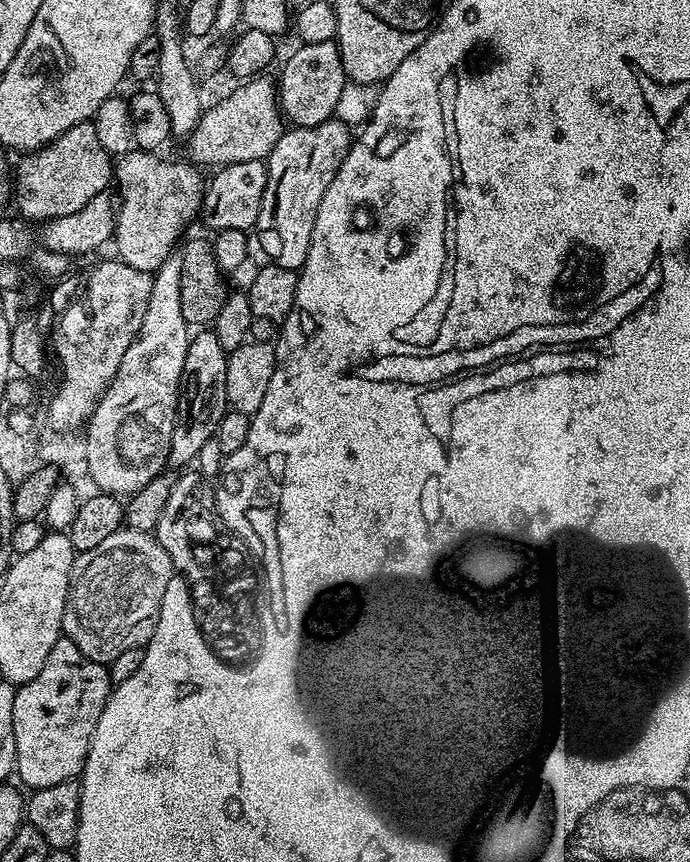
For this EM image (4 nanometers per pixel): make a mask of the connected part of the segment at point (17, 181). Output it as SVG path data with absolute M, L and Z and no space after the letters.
M95 123L79 124L66 134L62 134L54 142L36 152L29 152L19 157L20 165L14 168L14 204L20 207L20 212L28 220L47 222L54 218L62 218L74 214L74 210L82 210L90 198L105 191L114 180L114 160L107 150L98 142Z

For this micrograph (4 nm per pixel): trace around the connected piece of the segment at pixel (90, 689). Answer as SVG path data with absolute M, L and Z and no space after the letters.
M62 638L54 642L54 650L50 650L46 666L38 670L38 678L34 678L29 684L19 685L14 698L14 738L18 741L15 775L20 776L19 783L25 789L58 786L58 782L76 780L79 777L84 771L84 763L92 745L92 735L98 726L98 718L102 718L102 710L113 687L109 669L86 658L74 641Z

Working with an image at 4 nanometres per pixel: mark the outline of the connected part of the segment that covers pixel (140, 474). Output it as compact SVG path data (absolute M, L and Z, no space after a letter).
M173 254L166 258L166 262L162 262L162 266L152 277L152 289L150 290L150 298L146 304L146 314L142 314L142 326L138 330L138 334L130 342L130 350L126 350L126 354L122 354L122 362L118 366L118 374L112 380L108 381L108 388L104 392L102 399L96 404L96 409L92 411L91 418L88 419L86 425L86 437L88 445L86 446L86 457L89 459L89 474L91 483L96 483L96 488L101 493L112 493L113 496L119 498L128 498L138 490L142 490L142 486L146 486L146 482L154 479L158 473L165 471L169 467L170 461L168 455L172 449L172 435L176 429L176 421L178 419L178 405L182 395L182 381L184 379L184 363L186 362L186 350L190 339L190 326L186 322L186 318L182 318L182 298L180 297L180 287L182 286L182 258L179 254Z

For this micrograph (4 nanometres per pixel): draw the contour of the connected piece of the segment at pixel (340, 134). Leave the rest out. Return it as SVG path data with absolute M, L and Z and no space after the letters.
M335 118L313 128L289 127L278 138L274 150L268 155L268 181L258 222L248 233L248 259L253 265L282 266L298 270L306 262L310 238L314 234L314 218L322 206L322 194L334 182L334 174L342 166L354 139L349 125Z

